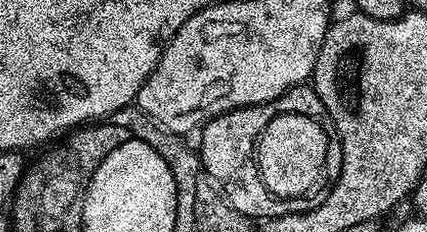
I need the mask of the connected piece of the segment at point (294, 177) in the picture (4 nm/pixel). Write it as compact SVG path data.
M277 113L264 126L255 147L255 161L261 182L270 194L298 199L318 182L329 152L329 140L323 129L322 123L301 113Z

